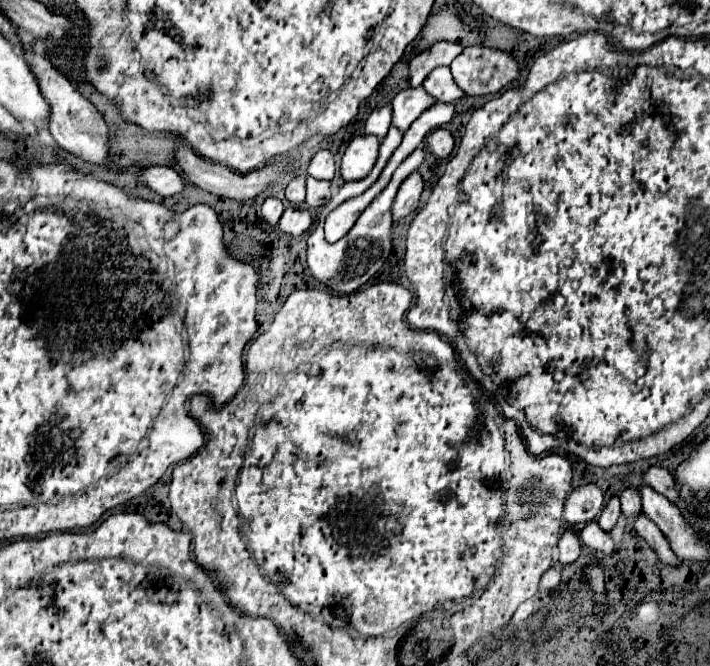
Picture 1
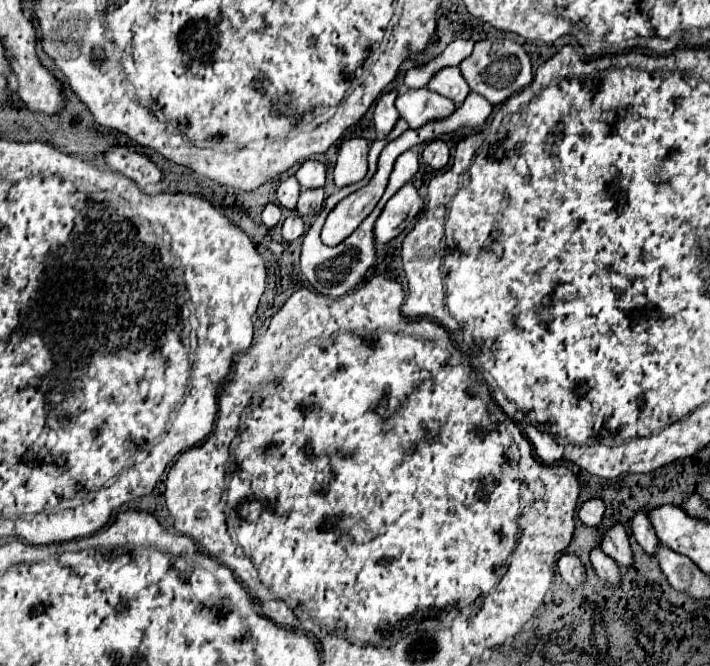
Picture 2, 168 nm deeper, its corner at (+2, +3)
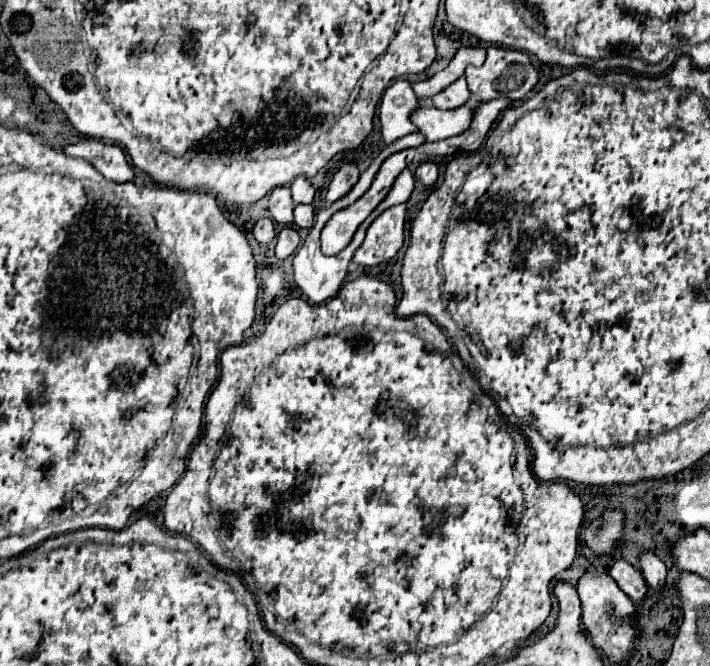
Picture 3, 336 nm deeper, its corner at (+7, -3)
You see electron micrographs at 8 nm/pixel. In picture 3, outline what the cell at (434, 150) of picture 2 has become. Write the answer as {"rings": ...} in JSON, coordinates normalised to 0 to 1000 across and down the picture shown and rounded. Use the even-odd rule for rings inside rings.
{"rings":[[[610,243],[593,246],[593,249],[587,252],[587,258],[585,258],[585,267],[587,267],[596,279],[607,282],[607,279],[615,273],[615,249],[613,249]]]}

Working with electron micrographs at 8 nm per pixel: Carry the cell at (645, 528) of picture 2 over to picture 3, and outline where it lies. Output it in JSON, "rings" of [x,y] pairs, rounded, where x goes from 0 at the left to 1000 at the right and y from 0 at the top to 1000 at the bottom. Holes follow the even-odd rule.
{"rings":[[[906,829],[903,832],[903,859],[906,859],[914,883],[920,883],[923,889],[934,886],[937,868],[939,868],[939,853],[920,829]]]}

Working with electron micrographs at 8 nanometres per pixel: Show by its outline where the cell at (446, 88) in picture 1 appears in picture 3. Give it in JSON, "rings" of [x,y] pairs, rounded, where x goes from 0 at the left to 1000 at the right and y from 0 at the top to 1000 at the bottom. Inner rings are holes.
{"rings":[[[649,114],[644,123],[638,123],[632,132],[627,132],[627,138],[618,138],[613,147],[610,147],[610,156],[618,162],[618,165],[638,165],[638,162],[646,162],[652,159],[658,150],[661,150],[663,138],[658,132],[658,123],[655,117]]]}

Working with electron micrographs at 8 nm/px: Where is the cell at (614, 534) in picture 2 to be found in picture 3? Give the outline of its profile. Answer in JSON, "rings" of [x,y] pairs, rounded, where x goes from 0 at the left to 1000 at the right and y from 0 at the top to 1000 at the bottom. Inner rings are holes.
{"rings":[[[869,841],[861,856],[858,856],[858,865],[869,874],[869,880],[892,901],[892,904],[900,904],[908,898],[911,892],[911,877],[908,877],[908,868],[903,865],[900,856],[894,856],[889,847],[883,847],[880,841]]]}

